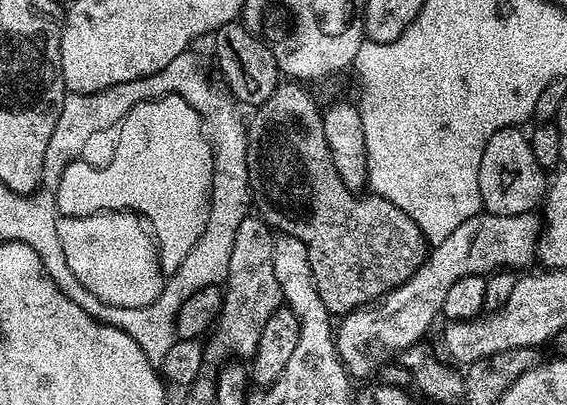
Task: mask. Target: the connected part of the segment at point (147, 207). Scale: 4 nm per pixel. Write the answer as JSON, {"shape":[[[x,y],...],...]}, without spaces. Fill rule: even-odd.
{"shape":[[[167,95],[142,105],[134,105],[134,109],[130,109],[130,113],[126,113],[120,122],[115,135],[116,148],[112,151],[112,160],[105,167],[91,167],[85,161],[74,161],[66,165],[56,190],[56,210],[61,216],[70,218],[104,211],[135,212],[146,220],[150,228],[164,275],[173,275],[178,265],[186,261],[186,253],[198,245],[198,237],[202,237],[210,217],[214,161],[212,147],[204,133],[204,122],[198,113],[194,113],[194,109],[190,109],[190,105],[186,105],[186,101],[182,101],[180,95]]]}

